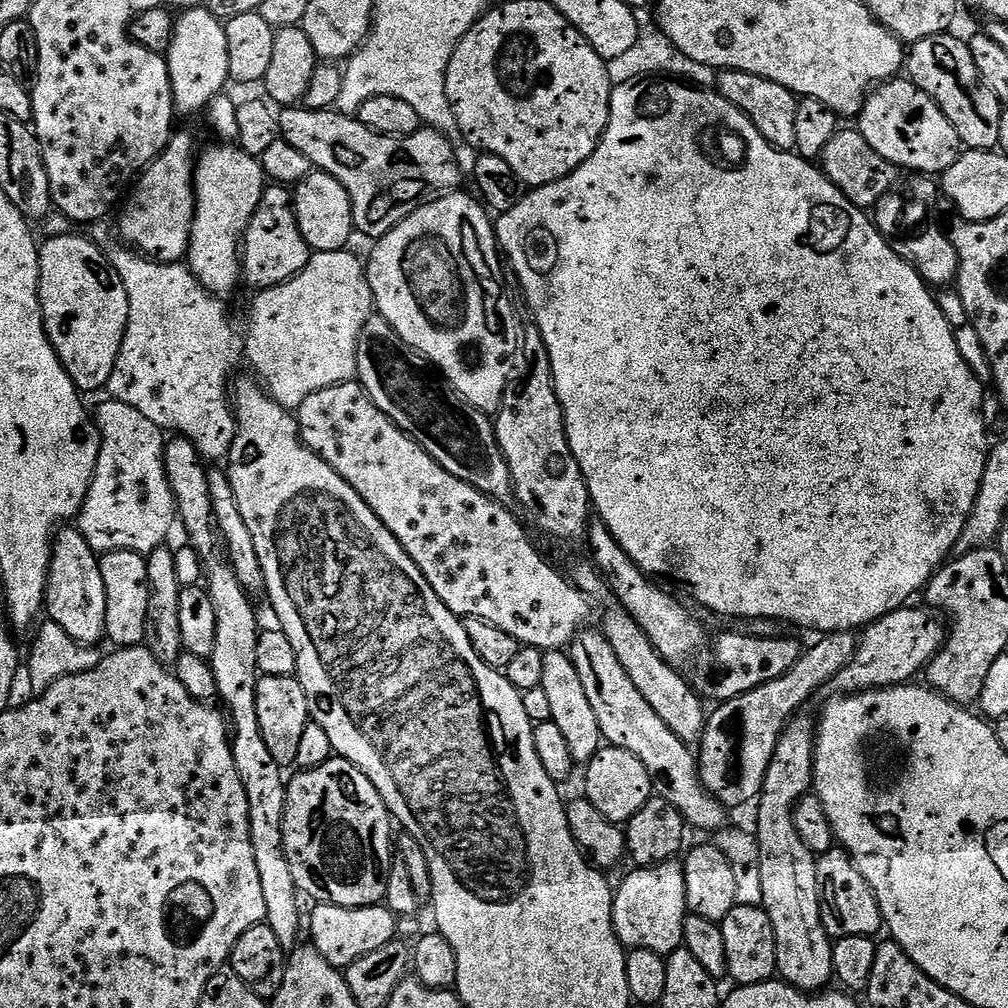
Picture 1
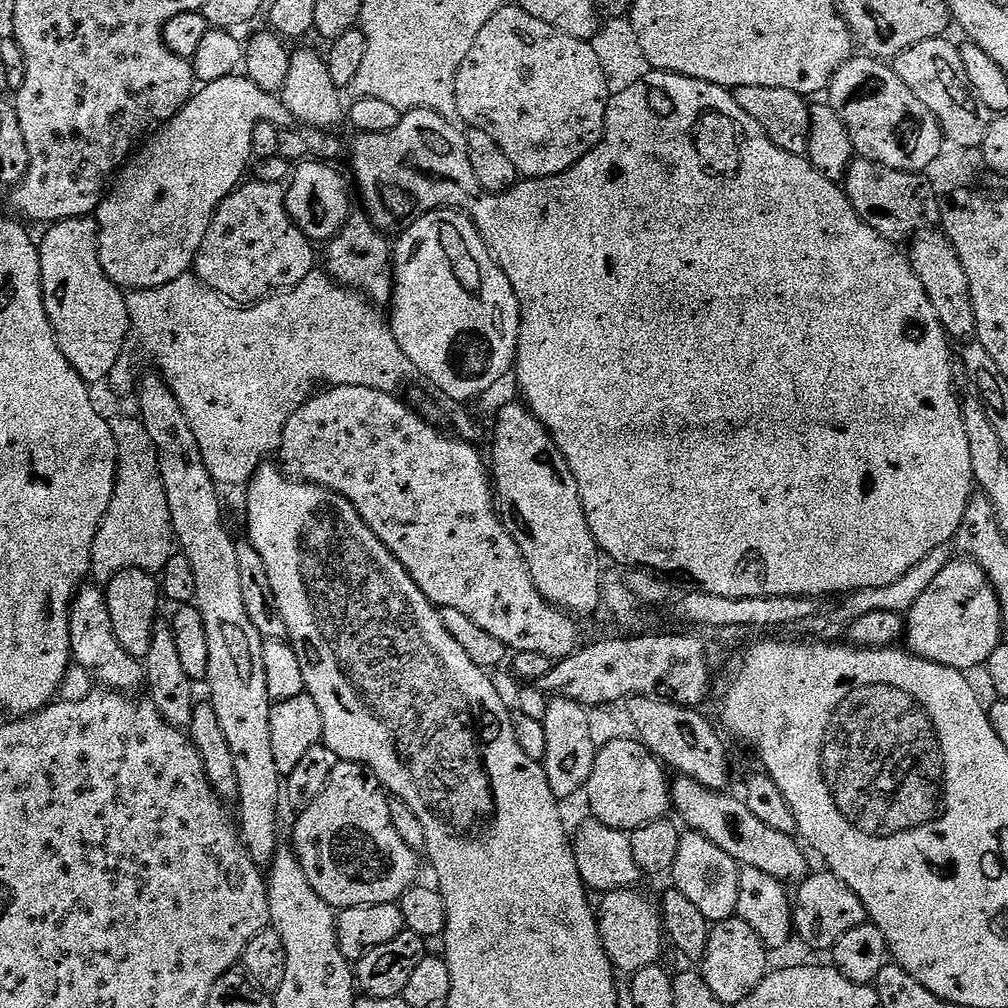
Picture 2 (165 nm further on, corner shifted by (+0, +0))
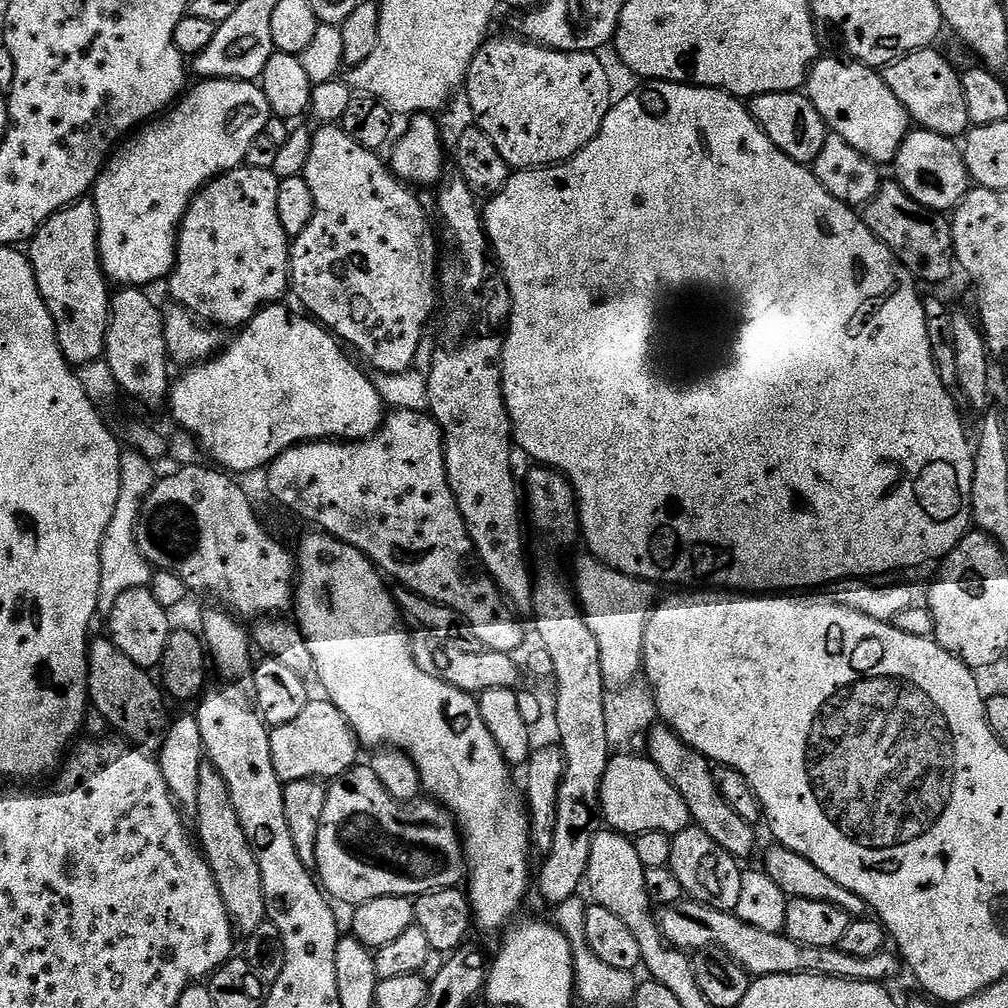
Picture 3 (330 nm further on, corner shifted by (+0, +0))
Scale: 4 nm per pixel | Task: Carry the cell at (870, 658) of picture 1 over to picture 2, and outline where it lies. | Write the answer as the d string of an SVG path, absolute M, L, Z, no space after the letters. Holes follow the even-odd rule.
M959 559L944 567L907 612L906 648L913 656L967 673L968 668L987 665L990 654L1000 645L1006 620L1000 615L998 594L982 566Z

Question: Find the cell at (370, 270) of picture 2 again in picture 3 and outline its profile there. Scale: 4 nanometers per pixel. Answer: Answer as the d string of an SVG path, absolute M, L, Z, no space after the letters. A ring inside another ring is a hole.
M324 122L319 125L320 129L315 129L312 132L312 145L310 146L310 158L306 158L306 166L303 170L304 181L306 182L306 186L310 186L310 194L314 198L314 214L310 218L310 222L306 226L306 230L302 230L302 234L298 234L291 241L290 247L292 250L292 274L290 277L290 292L291 295L296 295L298 299L300 299L299 307L303 309L307 315L311 316L313 320L324 325L325 328L328 329L329 332L332 333L333 336L339 338L349 349L357 348L358 351L361 352L362 355L365 356L366 359L369 360L370 363L373 364L374 367L378 368L377 371L380 372L407 372L409 369L413 367L412 364L416 360L416 355L420 352L420 343L424 340L424 327L428 324L428 319L432 316L432 311L437 311L438 308L438 236L436 240L436 236L432 233L432 224L428 221L428 216L424 213L424 208L420 205L420 200L415 196L413 189L409 187L409 185L405 184L404 181L399 180L394 173L392 173L391 167L387 163L384 164L379 160L377 153L370 148L362 147L358 142L354 142L354 138L350 138L350 134L346 134L344 129L340 127L339 123L336 122Z

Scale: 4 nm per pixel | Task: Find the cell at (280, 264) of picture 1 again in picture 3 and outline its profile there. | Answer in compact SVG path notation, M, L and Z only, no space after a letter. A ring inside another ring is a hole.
M241 166L223 172L197 192L176 234L176 265L166 278L168 292L179 307L201 321L216 326L225 324L236 330L247 324L261 308L285 299L284 292L286 296L290 288L292 250L282 218L278 218L280 182L280 177L270 168Z

